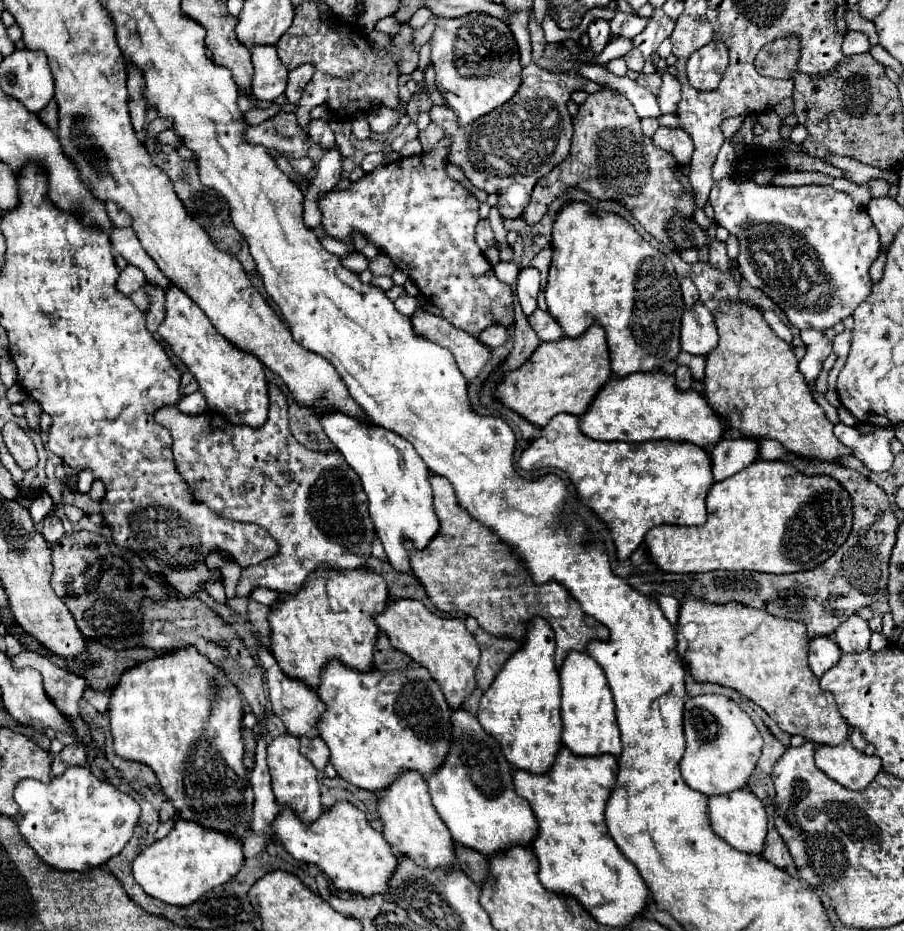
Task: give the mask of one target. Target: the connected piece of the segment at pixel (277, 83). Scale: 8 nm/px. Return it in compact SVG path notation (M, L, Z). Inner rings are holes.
M268 44L252 48L252 64L252 96L256 100L276 100L286 90L288 82L288 68L278 58L276 48L270 48Z

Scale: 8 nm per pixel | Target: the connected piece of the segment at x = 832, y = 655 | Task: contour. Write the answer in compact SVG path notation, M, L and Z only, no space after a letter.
M816 636L808 644L808 664L814 676L822 676L828 668L832 668L840 658L840 648L830 636Z

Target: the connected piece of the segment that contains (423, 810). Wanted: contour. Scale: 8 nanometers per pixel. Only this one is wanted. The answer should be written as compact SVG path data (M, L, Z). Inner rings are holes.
M414 770L400 772L400 776L394 778L390 788L382 790L376 804L376 814L382 822L382 834L386 842L392 846L396 854L406 854L416 864L426 868L448 870L454 866L454 840L450 836L450 830L434 810L428 786L420 774L416 774Z

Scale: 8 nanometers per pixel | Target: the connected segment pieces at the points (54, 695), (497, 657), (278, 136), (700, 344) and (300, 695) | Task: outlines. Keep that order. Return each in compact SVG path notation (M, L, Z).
M30 650L20 652L12 662L16 668L30 666L30 668L38 670L44 678L46 694L54 700L58 710L62 710L62 714L66 714L70 720L78 720L78 716L80 716L78 700L82 698L82 692L86 688L86 680L82 676L72 674L64 668L58 668L42 654L30 652Z
M482 628L474 632L474 638L478 640L480 646L480 662L478 662L478 672L476 672L476 682L482 692L492 684L494 676L506 662L506 658L520 648L520 642L510 640L510 638L496 638L484 632Z
M278 112L262 124L248 126L246 130L246 140L250 144L262 144L292 158L308 156L308 138L308 130L298 124L294 112Z
M698 298L684 310L680 326L680 348L688 354L706 356L718 344L718 332L714 330L714 318L704 302Z
M266 646L258 648L258 660L266 672L266 684L268 684L268 696L270 696L270 704L272 704L272 712L284 722L288 734L300 738L300 736L318 736L316 730L316 722L324 712L324 704L318 698L316 690L312 690L310 686L306 686L304 682L300 682L298 678L290 678L282 672L282 668L278 666L276 658L272 656L272 652Z

